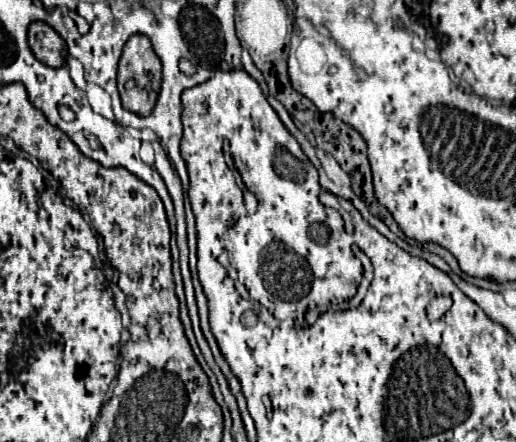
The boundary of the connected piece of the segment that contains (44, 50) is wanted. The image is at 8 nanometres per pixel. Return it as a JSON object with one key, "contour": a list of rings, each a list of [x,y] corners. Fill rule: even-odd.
{"contour":[[[32,22],[28,28],[28,44],[40,62],[52,68],[60,68],[64,64],[66,44],[60,38],[60,34],[52,30],[48,24]]]}

